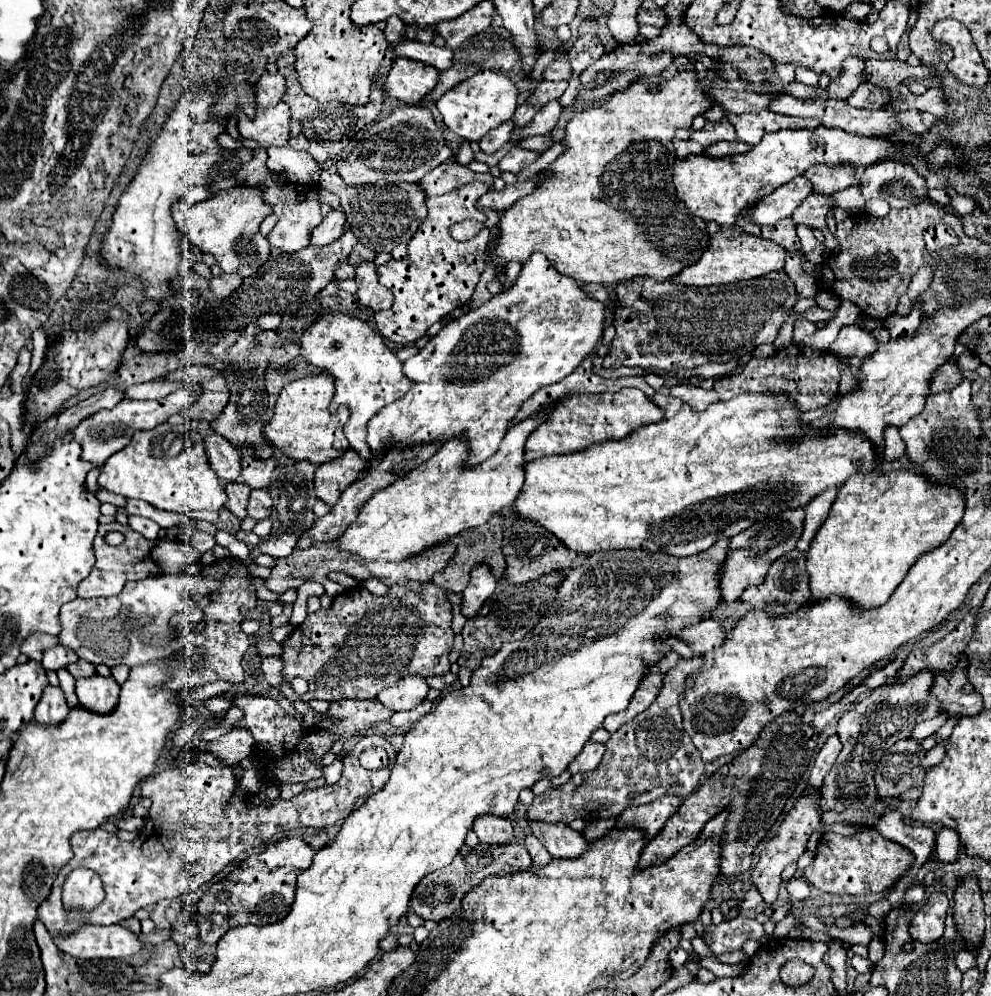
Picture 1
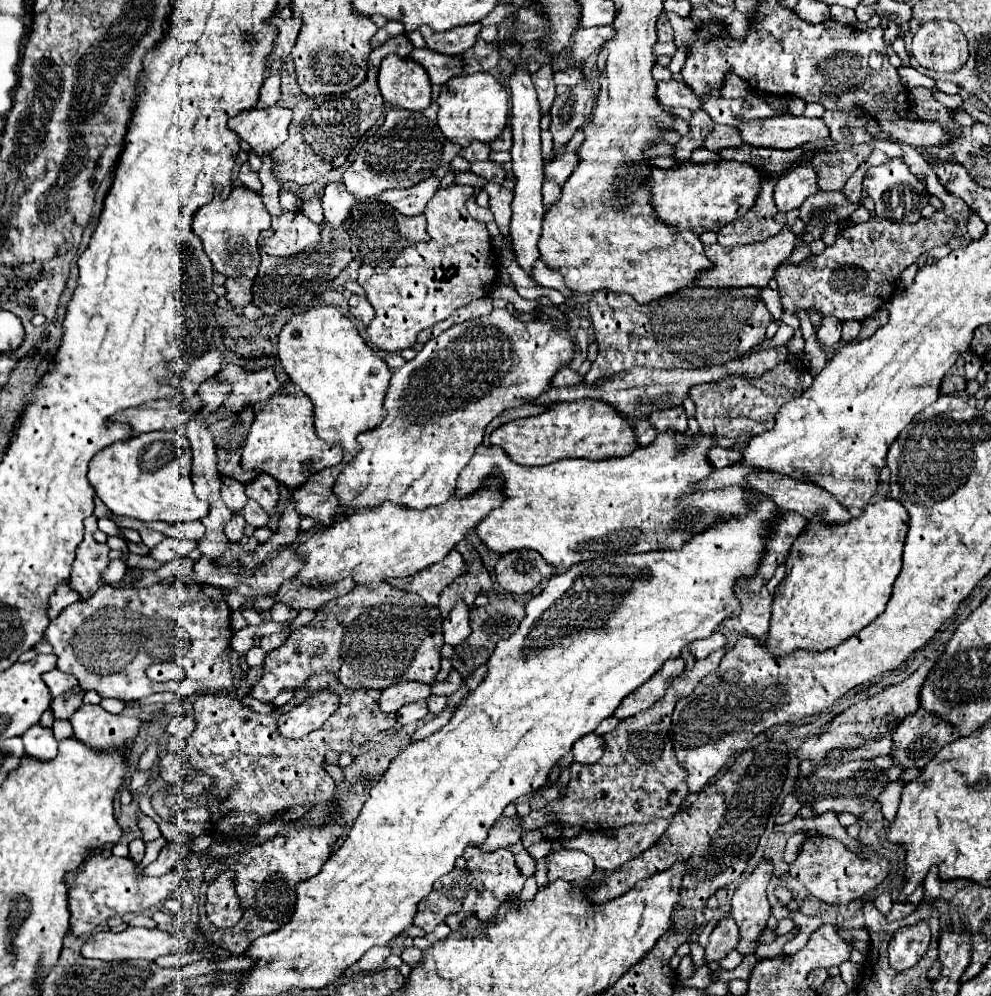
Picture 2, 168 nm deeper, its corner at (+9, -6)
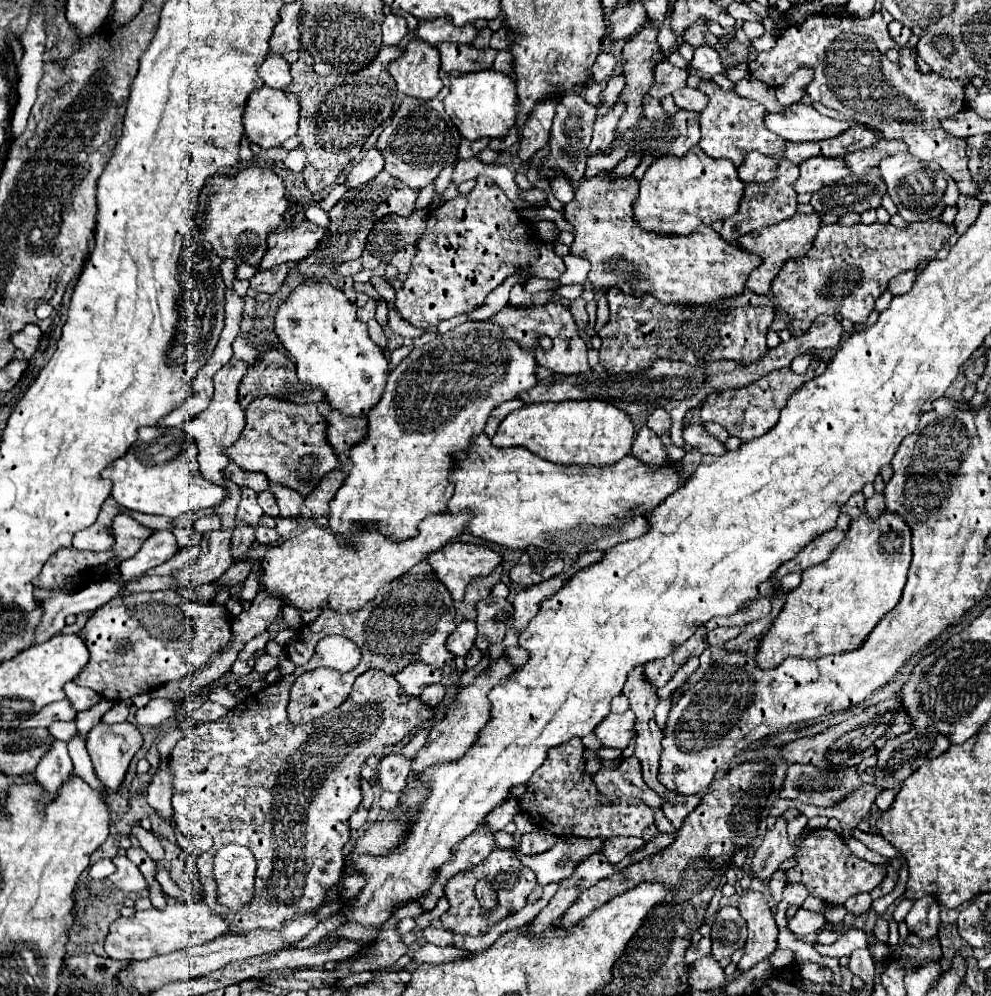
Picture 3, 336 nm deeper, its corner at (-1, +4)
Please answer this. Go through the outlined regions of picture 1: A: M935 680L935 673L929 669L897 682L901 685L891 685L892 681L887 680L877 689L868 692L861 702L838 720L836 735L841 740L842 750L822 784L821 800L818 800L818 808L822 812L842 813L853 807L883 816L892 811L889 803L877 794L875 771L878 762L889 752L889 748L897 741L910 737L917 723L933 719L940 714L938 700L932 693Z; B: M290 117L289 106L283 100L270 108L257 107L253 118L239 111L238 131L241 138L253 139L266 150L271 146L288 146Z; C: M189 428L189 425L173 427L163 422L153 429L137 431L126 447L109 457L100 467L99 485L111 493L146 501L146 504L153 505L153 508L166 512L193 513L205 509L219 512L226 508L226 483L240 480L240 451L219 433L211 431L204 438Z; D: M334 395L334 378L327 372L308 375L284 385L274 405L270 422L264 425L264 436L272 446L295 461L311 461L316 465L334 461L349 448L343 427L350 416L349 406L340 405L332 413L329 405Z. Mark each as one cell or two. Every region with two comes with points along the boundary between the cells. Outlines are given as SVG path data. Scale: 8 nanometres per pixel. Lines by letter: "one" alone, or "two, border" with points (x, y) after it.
A: one
B: one
C: two, border (203, 437), (203, 447), (208, 464), (225, 483)
D: one

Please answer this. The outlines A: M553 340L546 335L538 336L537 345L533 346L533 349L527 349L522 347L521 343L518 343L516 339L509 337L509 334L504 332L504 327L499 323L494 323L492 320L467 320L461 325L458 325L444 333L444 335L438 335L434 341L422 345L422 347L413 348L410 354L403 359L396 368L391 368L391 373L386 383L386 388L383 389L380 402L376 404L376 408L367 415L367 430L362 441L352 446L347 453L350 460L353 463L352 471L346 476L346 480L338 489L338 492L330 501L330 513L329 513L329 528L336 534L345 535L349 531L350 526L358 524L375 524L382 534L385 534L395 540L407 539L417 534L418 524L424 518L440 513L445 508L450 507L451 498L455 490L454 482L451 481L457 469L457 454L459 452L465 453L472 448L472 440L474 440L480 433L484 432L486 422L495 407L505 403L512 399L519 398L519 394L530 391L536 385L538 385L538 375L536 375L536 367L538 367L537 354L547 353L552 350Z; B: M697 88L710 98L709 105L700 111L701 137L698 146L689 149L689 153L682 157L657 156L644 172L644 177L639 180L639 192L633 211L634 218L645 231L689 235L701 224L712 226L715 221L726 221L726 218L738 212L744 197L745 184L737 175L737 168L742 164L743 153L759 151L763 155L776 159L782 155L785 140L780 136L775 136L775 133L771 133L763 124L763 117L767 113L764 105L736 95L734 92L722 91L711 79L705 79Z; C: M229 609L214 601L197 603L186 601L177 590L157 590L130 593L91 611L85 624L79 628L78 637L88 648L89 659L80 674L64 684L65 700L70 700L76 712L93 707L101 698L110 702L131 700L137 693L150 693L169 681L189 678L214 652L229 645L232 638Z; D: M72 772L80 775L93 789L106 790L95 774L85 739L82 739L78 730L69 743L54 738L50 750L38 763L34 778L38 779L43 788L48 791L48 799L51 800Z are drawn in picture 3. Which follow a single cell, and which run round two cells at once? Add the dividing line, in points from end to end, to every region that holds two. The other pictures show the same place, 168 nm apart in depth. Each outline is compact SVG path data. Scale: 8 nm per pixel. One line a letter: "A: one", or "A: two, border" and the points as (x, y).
A: one
B: two, border (698, 146), (710, 156), (725, 157), (737, 167)
C: two, border (73, 681), (79, 685), (91, 688), (101, 697)
D: two, border (67, 743), (66, 747), (71, 758), (73, 771)

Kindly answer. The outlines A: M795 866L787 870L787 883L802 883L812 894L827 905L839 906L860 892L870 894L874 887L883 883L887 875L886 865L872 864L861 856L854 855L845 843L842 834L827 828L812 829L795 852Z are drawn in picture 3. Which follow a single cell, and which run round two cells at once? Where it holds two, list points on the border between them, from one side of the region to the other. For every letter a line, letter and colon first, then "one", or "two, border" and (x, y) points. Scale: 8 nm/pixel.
A: one

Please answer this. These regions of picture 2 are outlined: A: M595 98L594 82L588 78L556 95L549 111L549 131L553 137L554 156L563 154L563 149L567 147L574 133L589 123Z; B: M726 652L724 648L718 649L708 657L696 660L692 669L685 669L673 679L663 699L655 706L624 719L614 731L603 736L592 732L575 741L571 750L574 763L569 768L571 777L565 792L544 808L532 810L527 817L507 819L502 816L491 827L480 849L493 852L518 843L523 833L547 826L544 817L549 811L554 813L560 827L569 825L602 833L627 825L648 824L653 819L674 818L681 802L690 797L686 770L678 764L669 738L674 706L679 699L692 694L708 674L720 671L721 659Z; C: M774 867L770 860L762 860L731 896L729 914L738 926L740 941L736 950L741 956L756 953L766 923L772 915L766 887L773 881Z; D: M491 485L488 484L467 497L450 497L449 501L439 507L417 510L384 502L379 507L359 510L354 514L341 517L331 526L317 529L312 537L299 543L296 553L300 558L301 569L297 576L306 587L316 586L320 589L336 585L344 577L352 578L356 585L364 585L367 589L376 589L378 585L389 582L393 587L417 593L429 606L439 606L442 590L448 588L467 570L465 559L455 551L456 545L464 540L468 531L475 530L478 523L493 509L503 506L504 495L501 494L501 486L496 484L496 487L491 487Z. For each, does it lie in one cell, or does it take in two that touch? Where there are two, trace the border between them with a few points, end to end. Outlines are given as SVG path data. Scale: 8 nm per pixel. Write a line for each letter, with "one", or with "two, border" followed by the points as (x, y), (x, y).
A: one
B: two, border (603, 736), (603, 752), (595, 762), (591, 764), (574, 762)
C: one
D: two, border (454, 549), (452, 548), (437, 562), (414, 574), (407, 577), (392, 577), (389, 581)

